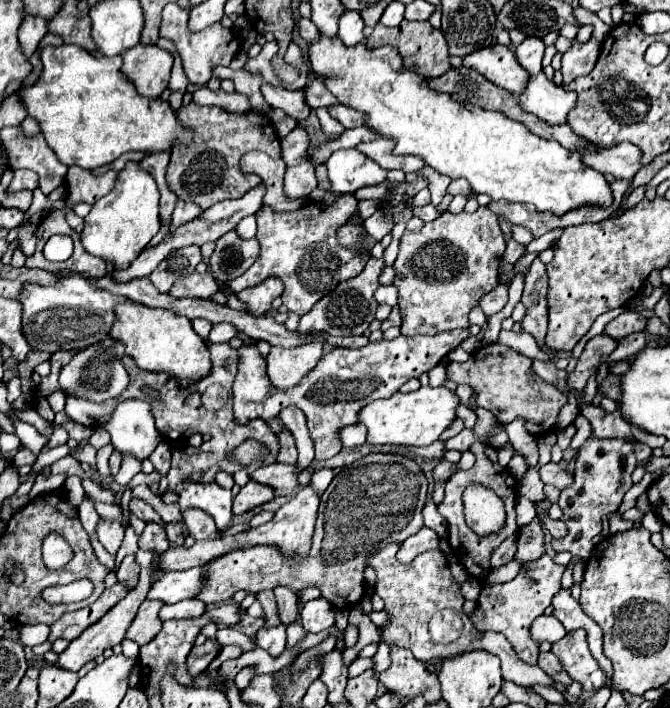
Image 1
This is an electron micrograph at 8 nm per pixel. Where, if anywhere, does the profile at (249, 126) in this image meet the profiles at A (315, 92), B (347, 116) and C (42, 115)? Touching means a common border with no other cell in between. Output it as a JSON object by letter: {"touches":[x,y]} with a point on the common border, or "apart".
{"A":"apart","B":"apart","C":{"touches":[184,129]}}

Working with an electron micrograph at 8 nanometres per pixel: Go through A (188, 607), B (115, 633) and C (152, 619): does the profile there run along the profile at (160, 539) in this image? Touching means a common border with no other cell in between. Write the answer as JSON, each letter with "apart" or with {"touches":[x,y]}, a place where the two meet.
{"A":"apart","B":{"touches":[149,550]},"C":"apart"}

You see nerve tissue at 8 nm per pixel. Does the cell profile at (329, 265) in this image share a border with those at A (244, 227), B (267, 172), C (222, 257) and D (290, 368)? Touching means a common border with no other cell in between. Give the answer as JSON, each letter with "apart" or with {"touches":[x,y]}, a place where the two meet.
{"A":{"touches":[257,225]},"B":{"touches":[286,210]},"C":{"touches":[251,265]},"D":"apart"}

